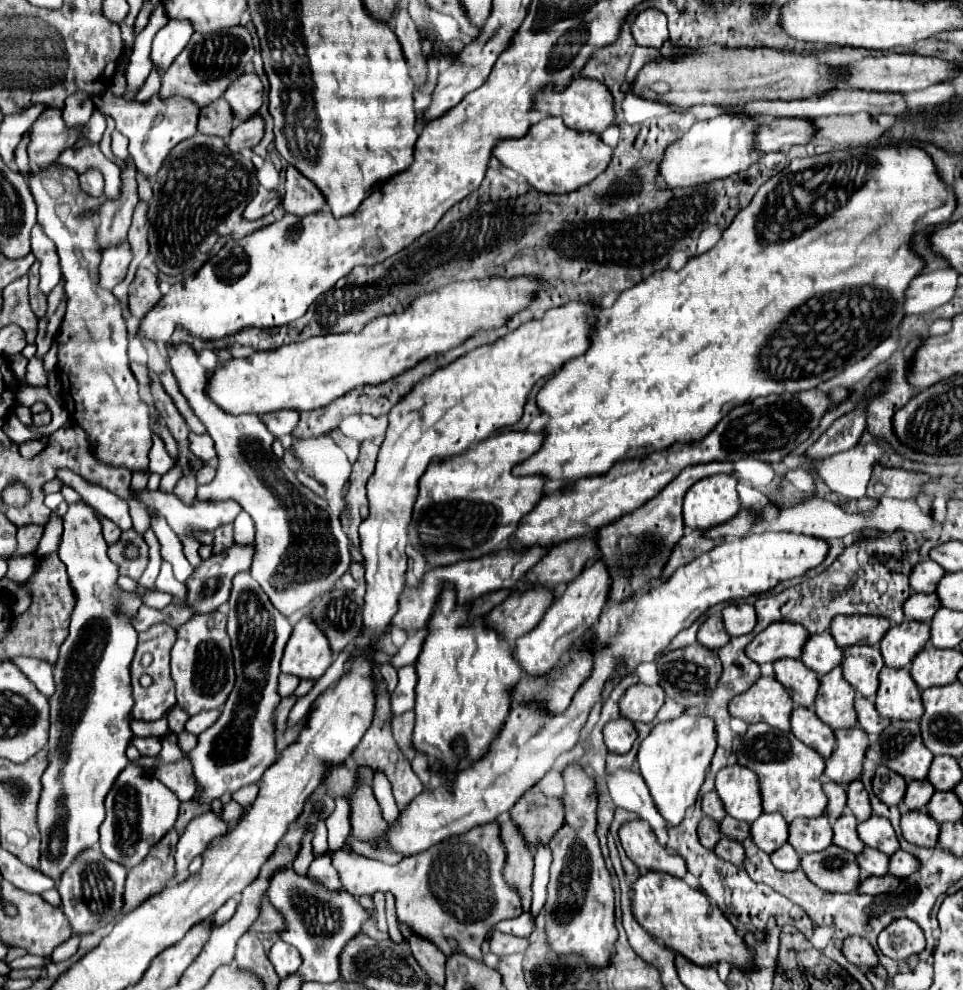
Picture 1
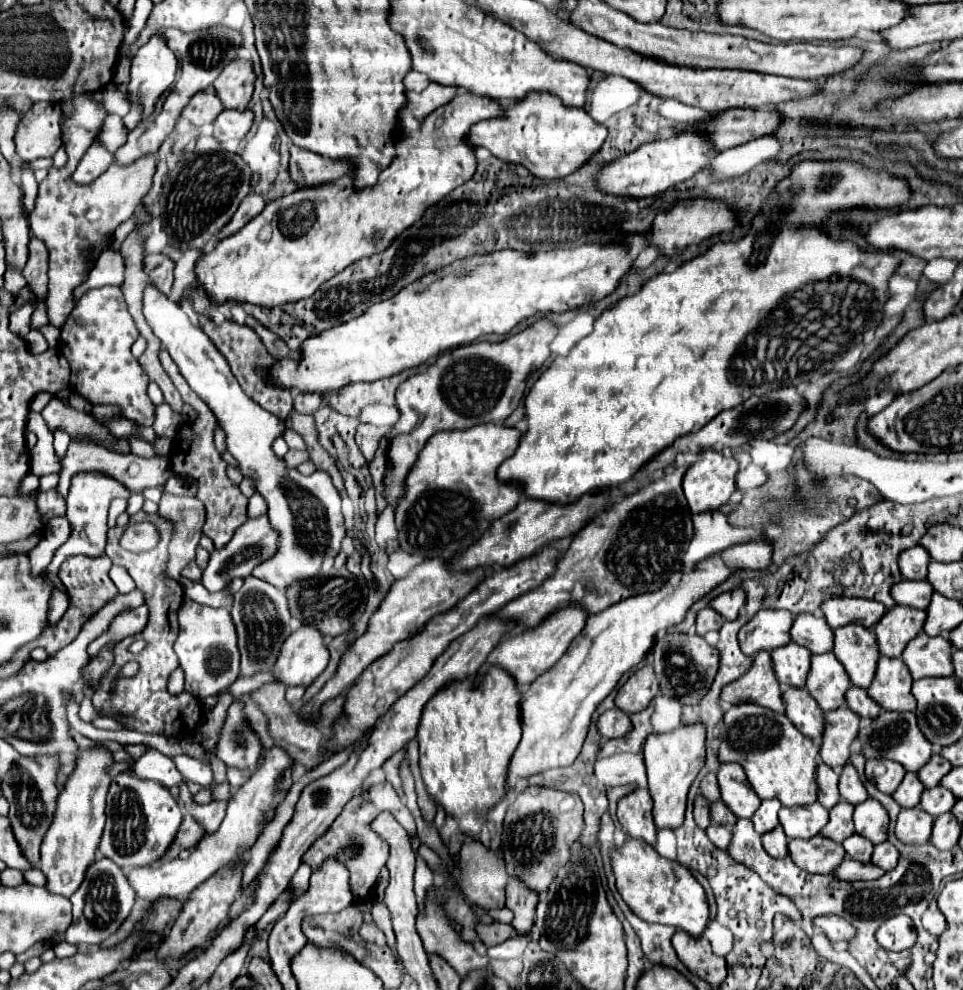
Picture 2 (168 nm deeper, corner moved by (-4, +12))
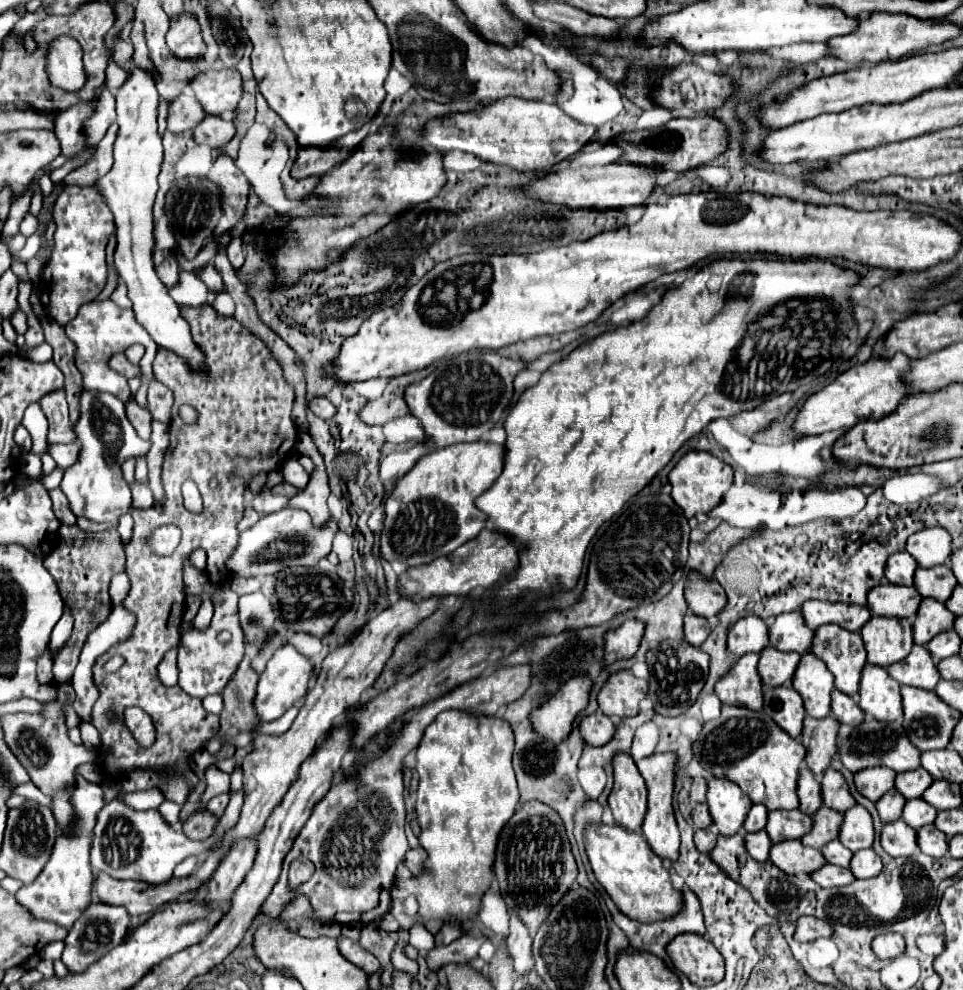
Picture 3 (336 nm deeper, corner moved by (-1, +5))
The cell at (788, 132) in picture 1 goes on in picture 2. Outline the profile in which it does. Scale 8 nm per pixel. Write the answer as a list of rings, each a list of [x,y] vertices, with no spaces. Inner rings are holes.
[[[730,109],[722,117],[712,117],[708,133],[718,151],[748,143],[774,133],[782,125],[782,115],[770,109]]]

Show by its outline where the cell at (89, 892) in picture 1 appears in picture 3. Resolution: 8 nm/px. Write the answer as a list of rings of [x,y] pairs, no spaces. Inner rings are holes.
[[[91,902],[87,912],[75,922],[71,932],[67,934],[61,960],[69,972],[79,974],[79,970],[87,970],[87,966],[91,966],[91,962],[97,962],[103,954],[107,954],[115,946],[119,946],[125,940],[129,930],[131,930],[131,920],[129,920],[129,914],[125,908],[117,908],[117,906],[109,906],[109,904],[101,904],[101,902]]]

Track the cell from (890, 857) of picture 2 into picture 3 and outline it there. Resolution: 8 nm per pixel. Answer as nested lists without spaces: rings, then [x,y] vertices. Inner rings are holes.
[[[871,848],[855,852],[851,858],[851,866],[849,866],[855,878],[873,878],[881,872],[881,868],[883,868],[881,858]]]

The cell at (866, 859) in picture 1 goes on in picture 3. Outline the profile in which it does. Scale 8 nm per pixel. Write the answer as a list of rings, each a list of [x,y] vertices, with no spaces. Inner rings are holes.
[[[833,840],[831,844],[827,844],[827,846],[821,848],[821,854],[823,854],[823,858],[825,858],[829,864],[835,864],[835,866],[849,866],[853,852],[847,850],[839,840]]]

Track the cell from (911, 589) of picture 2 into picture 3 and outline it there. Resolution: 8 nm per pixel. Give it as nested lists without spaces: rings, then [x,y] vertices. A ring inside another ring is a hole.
[[[879,584],[867,592],[867,608],[885,618],[913,618],[919,602],[921,594],[909,586]]]

